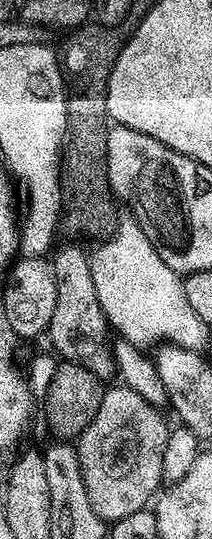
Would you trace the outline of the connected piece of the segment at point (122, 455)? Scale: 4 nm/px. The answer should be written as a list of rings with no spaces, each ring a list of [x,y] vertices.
[[[123,386],[110,387],[103,389],[98,412],[75,445],[90,506],[105,522],[145,511],[153,503],[164,480],[162,454],[166,454],[170,431],[170,424],[164,421],[165,413],[146,402],[142,394]]]

